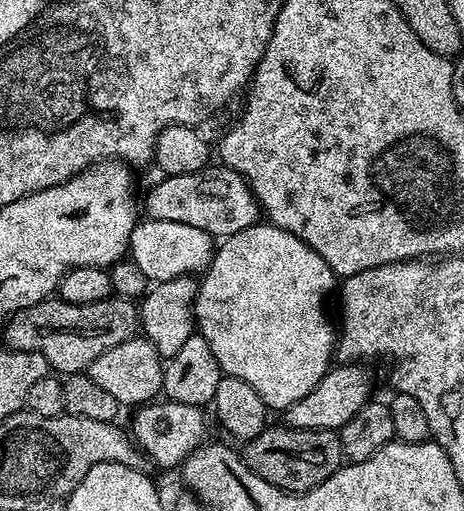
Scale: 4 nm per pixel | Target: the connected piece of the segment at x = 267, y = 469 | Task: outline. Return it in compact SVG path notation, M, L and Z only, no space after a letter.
M268 426L256 438L245 441L240 455L246 465L264 478L272 486L285 492L301 494L320 486L343 463L342 443L338 441L338 432L316 430L315 428L292 428Z

